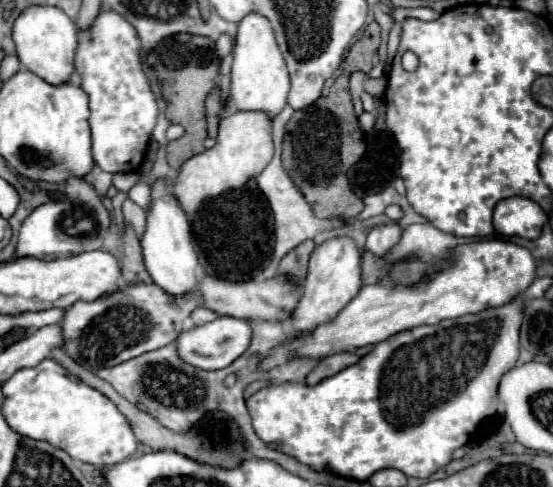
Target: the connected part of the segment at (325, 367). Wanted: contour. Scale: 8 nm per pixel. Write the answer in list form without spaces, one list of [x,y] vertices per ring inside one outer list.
[[[343,352],[343,354],[331,354],[331,358],[321,358],[317,368],[307,376],[307,384],[315,386],[321,380],[341,372],[347,366],[353,366],[355,362],[359,362],[359,356],[355,356],[353,352]]]

